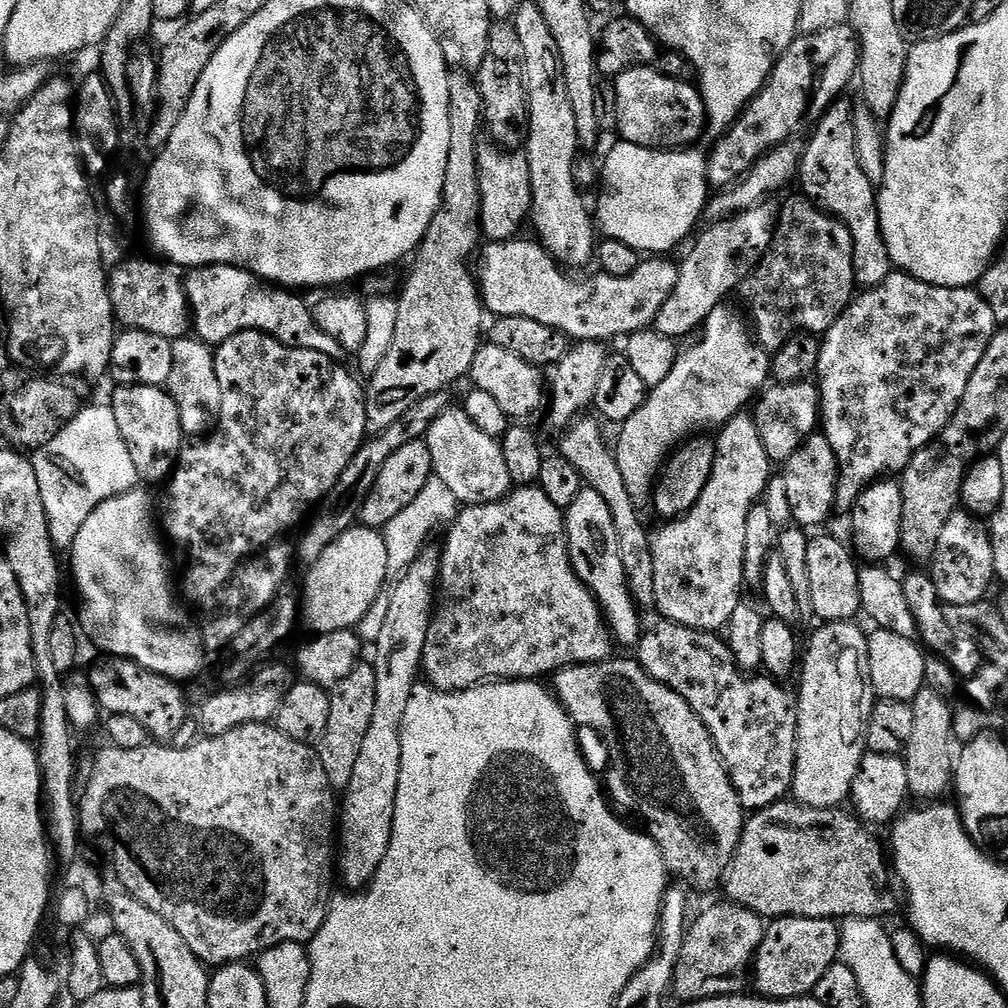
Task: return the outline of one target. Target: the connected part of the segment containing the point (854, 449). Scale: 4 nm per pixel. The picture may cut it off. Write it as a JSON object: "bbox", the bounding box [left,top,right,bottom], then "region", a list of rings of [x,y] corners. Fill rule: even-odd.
{"bbox":[814,270,998,513],"region":[[[894,270],[877,288],[864,290],[853,299],[850,307],[830,326],[828,332],[823,333],[820,340],[820,357],[814,373],[820,389],[820,422],[822,434],[830,442],[830,450],[834,450],[834,458],[838,462],[838,484],[836,486],[836,508],[851,513],[856,499],[866,490],[869,484],[875,484],[885,478],[896,478],[904,473],[906,466],[914,458],[914,454],[921,452],[927,444],[938,439],[942,430],[954,418],[958,406],[962,402],[962,394],[966,394],[966,386],[970,382],[970,374],[982,362],[982,354],[990,346],[992,337],[996,335],[998,325],[994,318],[994,310],[980,295],[975,287],[970,288],[943,288],[922,282],[918,278],[909,276],[907,272]]]}

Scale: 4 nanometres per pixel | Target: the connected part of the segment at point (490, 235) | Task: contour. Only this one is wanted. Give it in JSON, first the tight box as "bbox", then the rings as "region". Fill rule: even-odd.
{"bbox":[476,142,532,242],"region":[[[492,142],[481,143],[476,153],[480,183],[481,233],[492,242],[515,240],[521,235],[520,227],[526,224],[532,210],[528,157],[516,150],[501,150]]]}

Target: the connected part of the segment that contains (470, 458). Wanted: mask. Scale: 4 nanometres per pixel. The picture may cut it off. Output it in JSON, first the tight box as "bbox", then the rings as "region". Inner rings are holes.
{"bbox":[426,406,514,505],"region":[[[449,406],[430,426],[426,443],[432,459],[434,475],[442,478],[454,494],[457,505],[493,504],[503,500],[514,488],[514,477],[504,457],[500,440],[482,434],[464,413],[463,407]]]}

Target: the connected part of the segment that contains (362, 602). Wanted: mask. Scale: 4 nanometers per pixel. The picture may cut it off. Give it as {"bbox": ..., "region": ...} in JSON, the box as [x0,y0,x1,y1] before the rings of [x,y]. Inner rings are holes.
{"bbox":[302,527,389,634],"region":[[[354,527],[342,534],[342,538],[338,538],[318,562],[311,564],[307,572],[308,581],[302,595],[303,623],[309,624],[316,634],[355,629],[356,623],[368,616],[370,606],[381,599],[385,591],[384,580],[389,579],[384,537],[377,529]]]}

